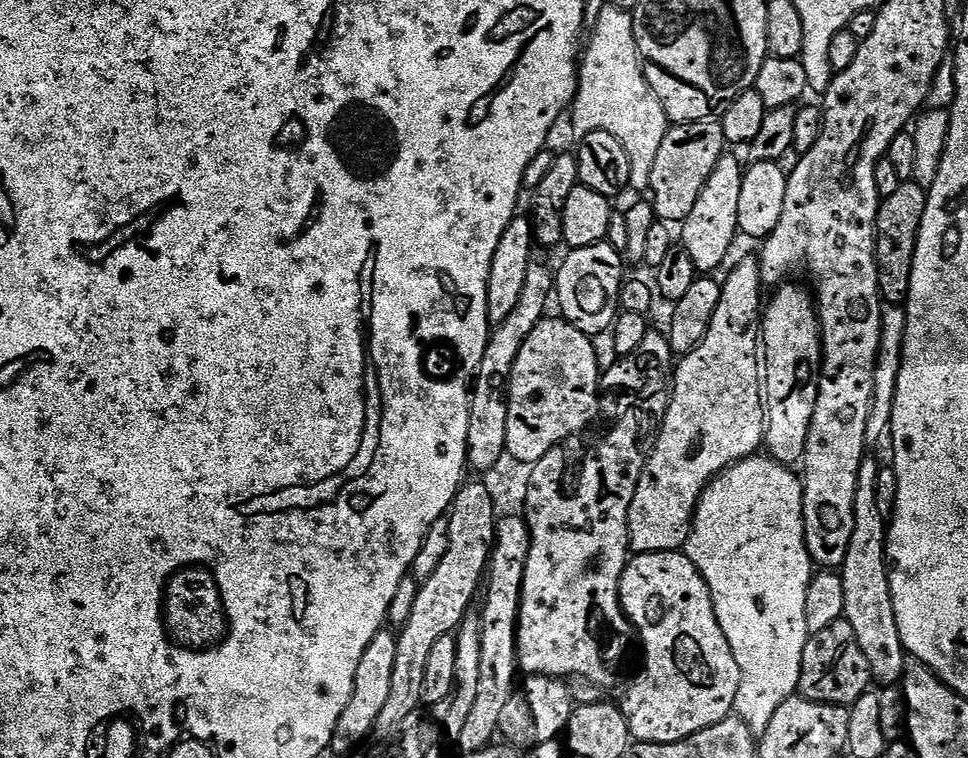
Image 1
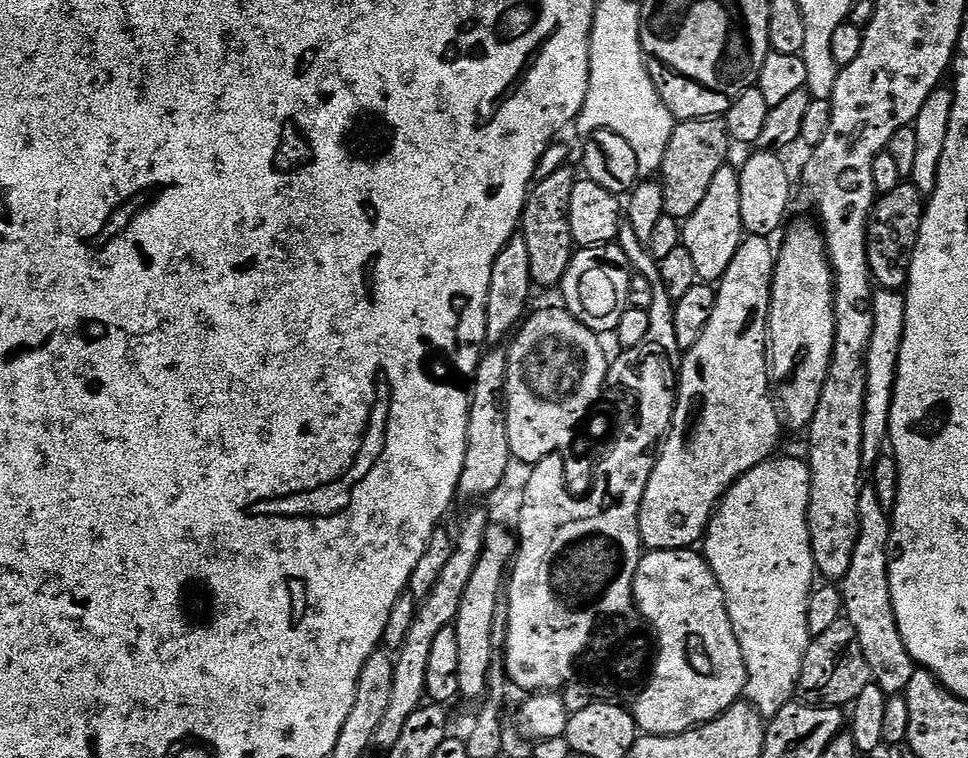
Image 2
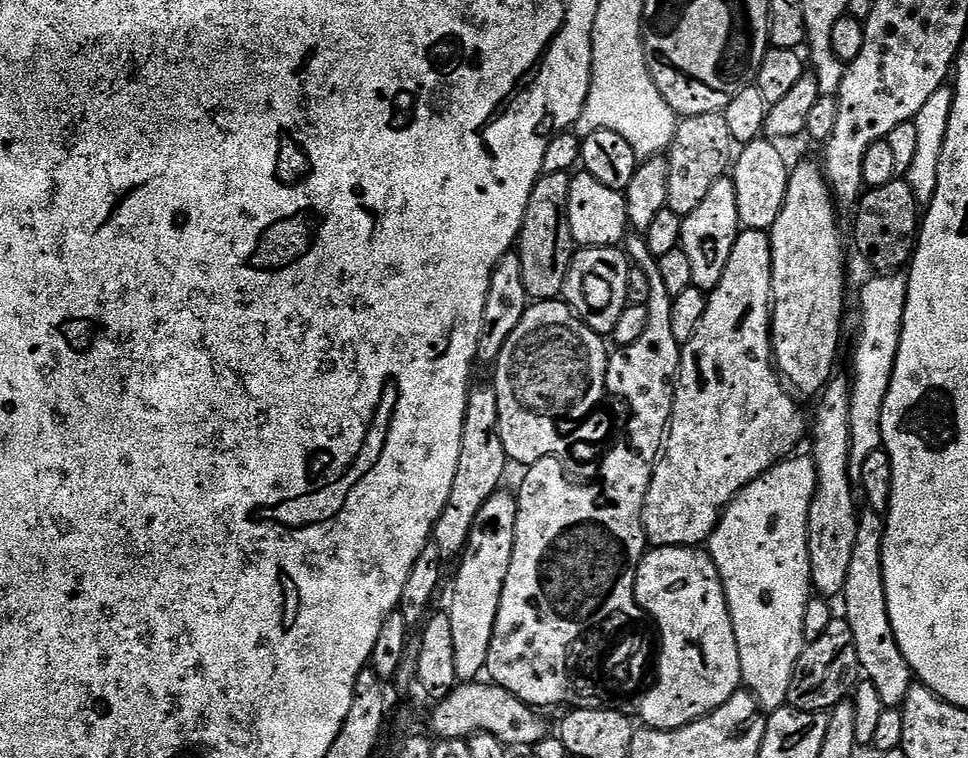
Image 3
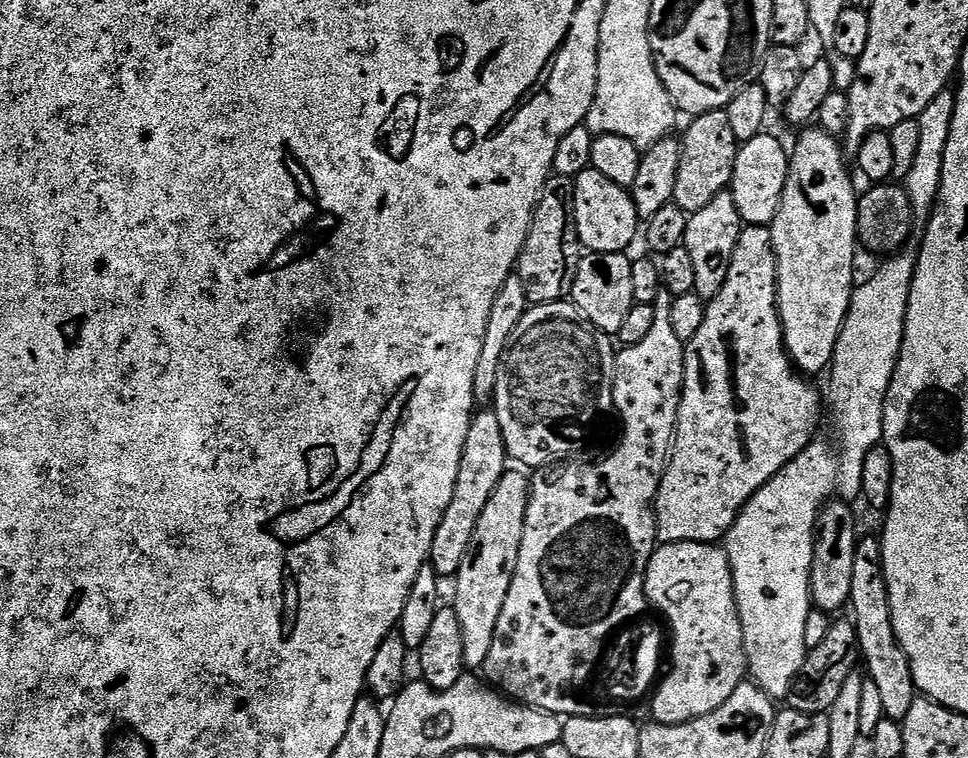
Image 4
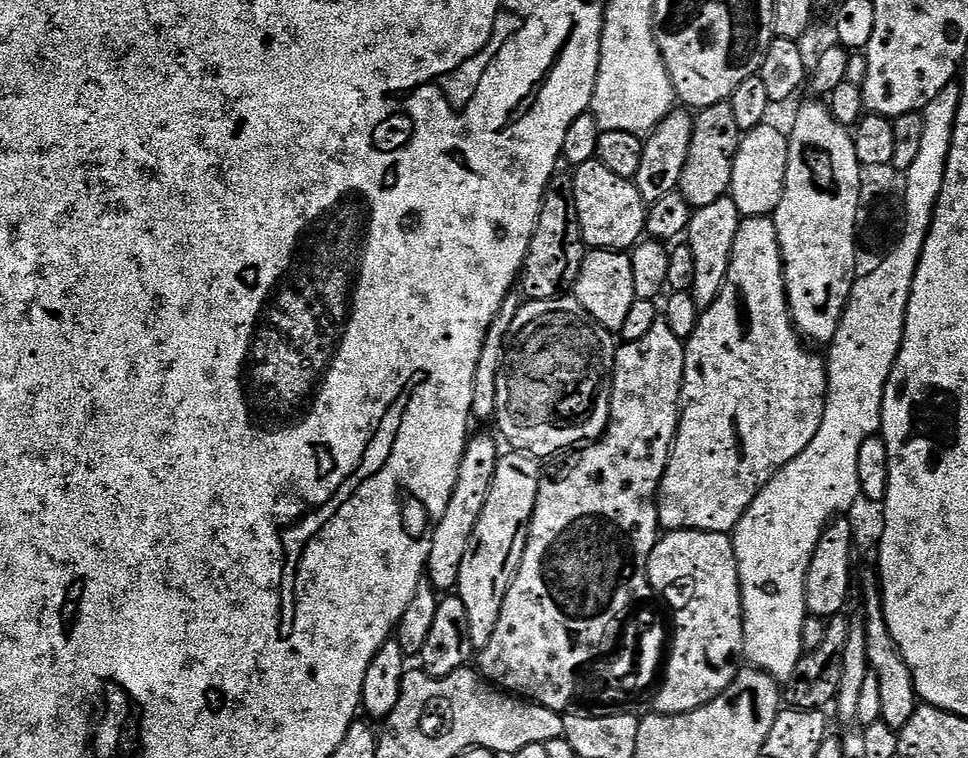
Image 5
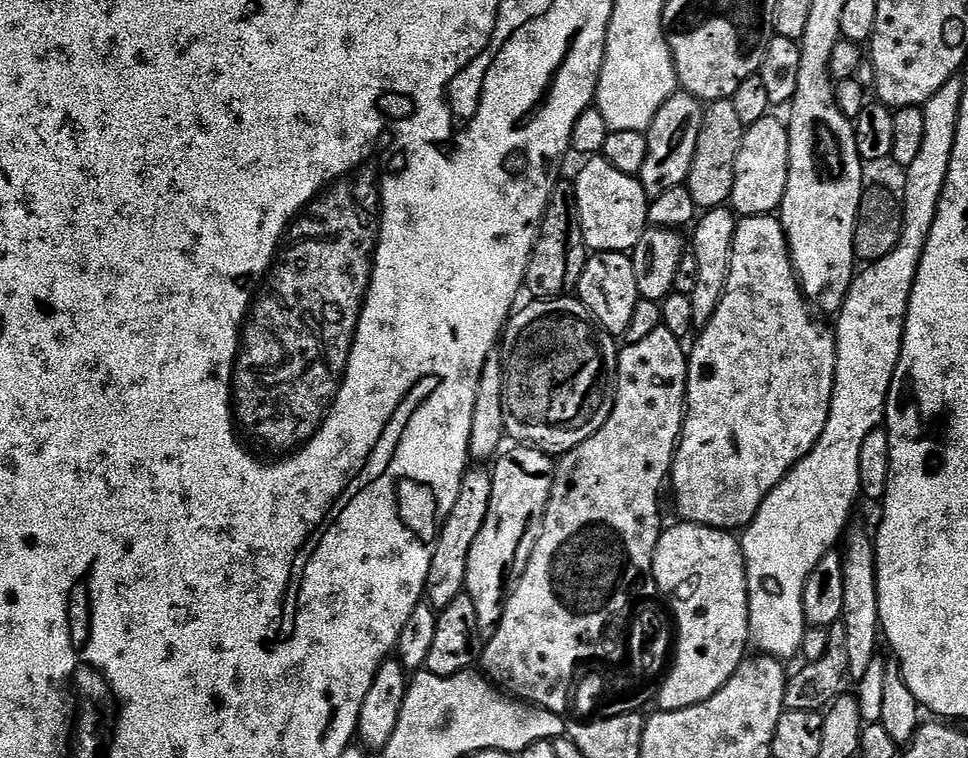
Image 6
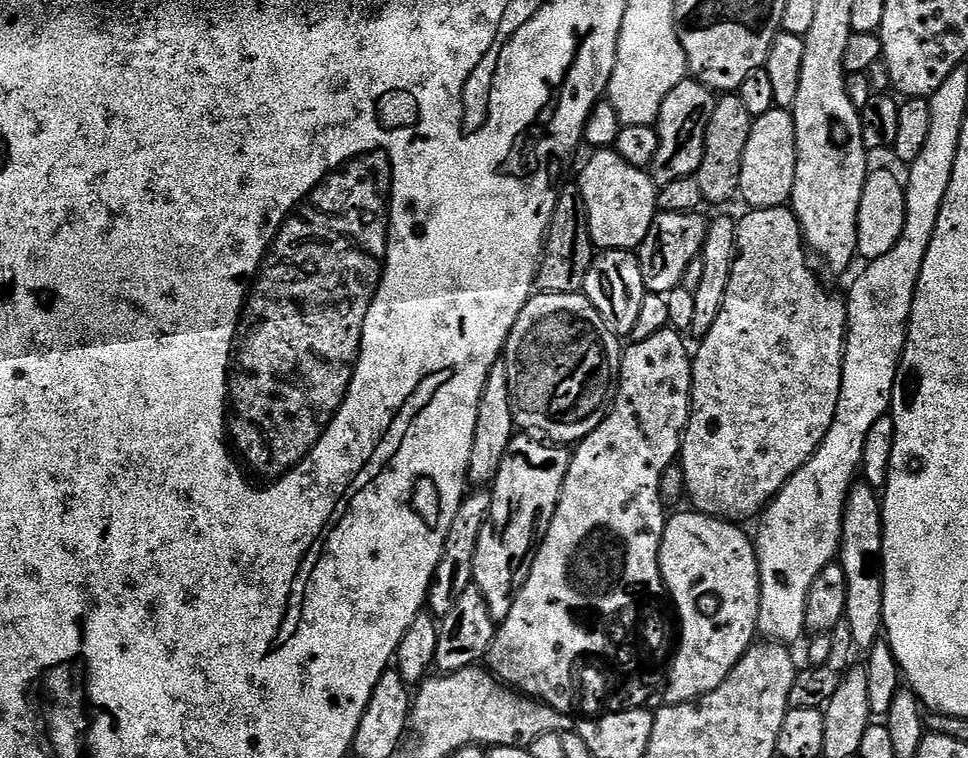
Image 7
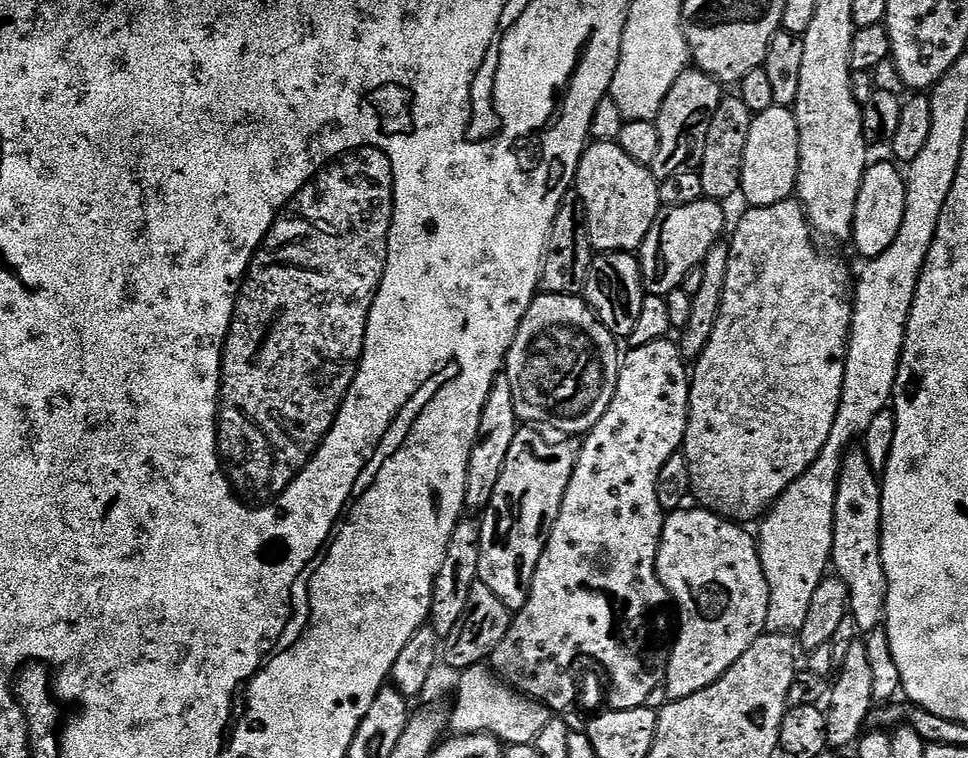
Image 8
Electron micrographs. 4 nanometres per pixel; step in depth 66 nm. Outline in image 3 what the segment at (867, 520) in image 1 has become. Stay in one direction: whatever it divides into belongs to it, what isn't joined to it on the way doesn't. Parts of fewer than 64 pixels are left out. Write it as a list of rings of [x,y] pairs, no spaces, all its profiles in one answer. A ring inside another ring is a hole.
[[[864,510],[858,516],[858,534],[854,538],[854,554],[850,557],[850,574],[842,593],[844,612],[850,630],[854,630],[854,646],[858,650],[860,671],[877,687],[878,697],[885,708],[903,709],[906,694],[914,683],[912,668],[906,662],[890,622],[886,606],[886,586],[882,574],[882,546],[884,545],[883,515]]]

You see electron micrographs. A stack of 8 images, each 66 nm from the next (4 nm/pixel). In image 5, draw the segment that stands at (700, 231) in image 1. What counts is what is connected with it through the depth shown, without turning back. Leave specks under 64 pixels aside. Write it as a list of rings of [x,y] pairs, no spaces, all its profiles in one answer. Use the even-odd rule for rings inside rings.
[[[731,195],[718,198],[711,206],[702,206],[692,213],[692,221],[686,233],[686,245],[693,252],[695,275],[692,297],[700,309],[709,308],[720,296],[730,270],[734,238],[740,229],[742,217]]]

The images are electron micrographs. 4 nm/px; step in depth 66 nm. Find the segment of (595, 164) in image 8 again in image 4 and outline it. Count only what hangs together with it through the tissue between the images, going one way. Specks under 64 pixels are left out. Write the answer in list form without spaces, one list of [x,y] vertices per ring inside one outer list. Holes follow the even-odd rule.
[[[593,168],[582,170],[582,174],[578,174],[574,179],[574,222],[578,226],[581,249],[592,254],[627,253],[628,247],[638,240],[638,233],[642,228],[631,191],[618,186],[618,182],[610,182],[610,178],[598,174],[598,170]]]

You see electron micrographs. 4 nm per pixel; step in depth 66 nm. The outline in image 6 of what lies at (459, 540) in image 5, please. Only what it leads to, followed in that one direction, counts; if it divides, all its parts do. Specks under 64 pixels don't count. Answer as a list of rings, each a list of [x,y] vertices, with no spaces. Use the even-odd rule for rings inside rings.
[[[484,466],[469,467],[458,490],[458,502],[454,502],[454,510],[450,510],[444,525],[440,528],[434,558],[430,562],[426,600],[436,610],[450,606],[450,602],[454,602],[454,598],[458,598],[465,591],[466,558],[470,558],[470,546],[474,546],[474,538],[478,538],[478,530],[482,530],[482,522],[486,522],[491,493],[491,471]]]

